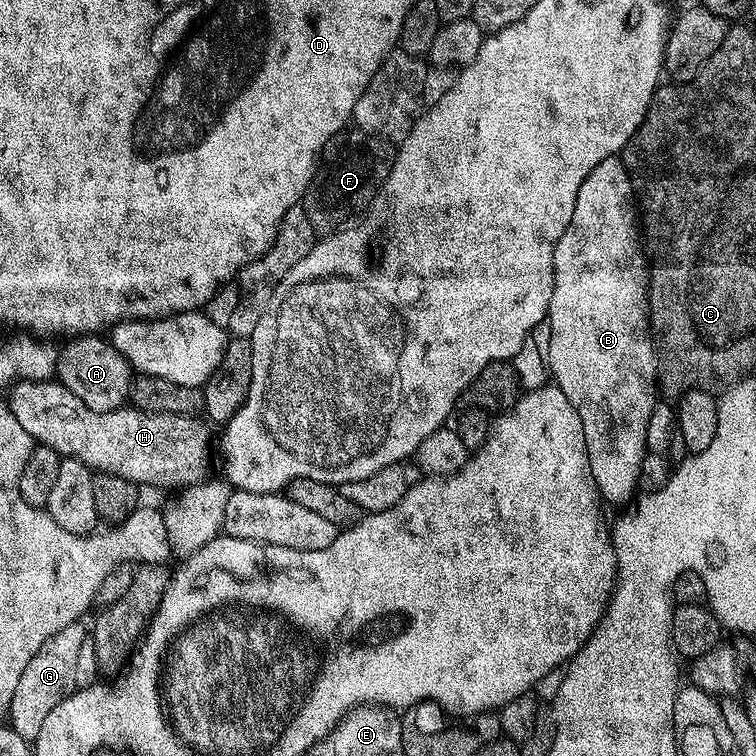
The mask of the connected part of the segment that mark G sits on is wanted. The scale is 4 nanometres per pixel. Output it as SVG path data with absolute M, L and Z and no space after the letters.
M77 622L70 626L62 626L58 634L54 634L34 654L22 672L17 689L11 698L8 720L12 729L29 742L34 742L40 730L42 730L43 719L59 702L62 702L69 693L75 691L75 667L77 659L86 648L86 628L83 623Z

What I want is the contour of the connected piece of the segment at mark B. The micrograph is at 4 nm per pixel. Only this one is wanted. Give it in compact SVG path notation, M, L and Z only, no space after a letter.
M619 155L606 158L590 170L586 182L582 182L582 190L578 190L578 202L574 202L574 214L570 218L570 226L558 238L554 250L554 294L550 298L550 306L546 317L548 328L548 344L546 355L548 358L548 371L555 387L570 398L574 410L578 410L578 418L582 418L582 430L586 450L590 458L590 474L594 474L594 482L600 491L600 499L605 505L633 503L638 492L638 474L642 466L642 458L646 455L646 422L650 422L650 410L658 402L658 389L656 386L656 348L652 345L650 329L648 327L648 270L646 267L646 253L643 247L638 246L638 208L634 203L632 183L623 159Z

